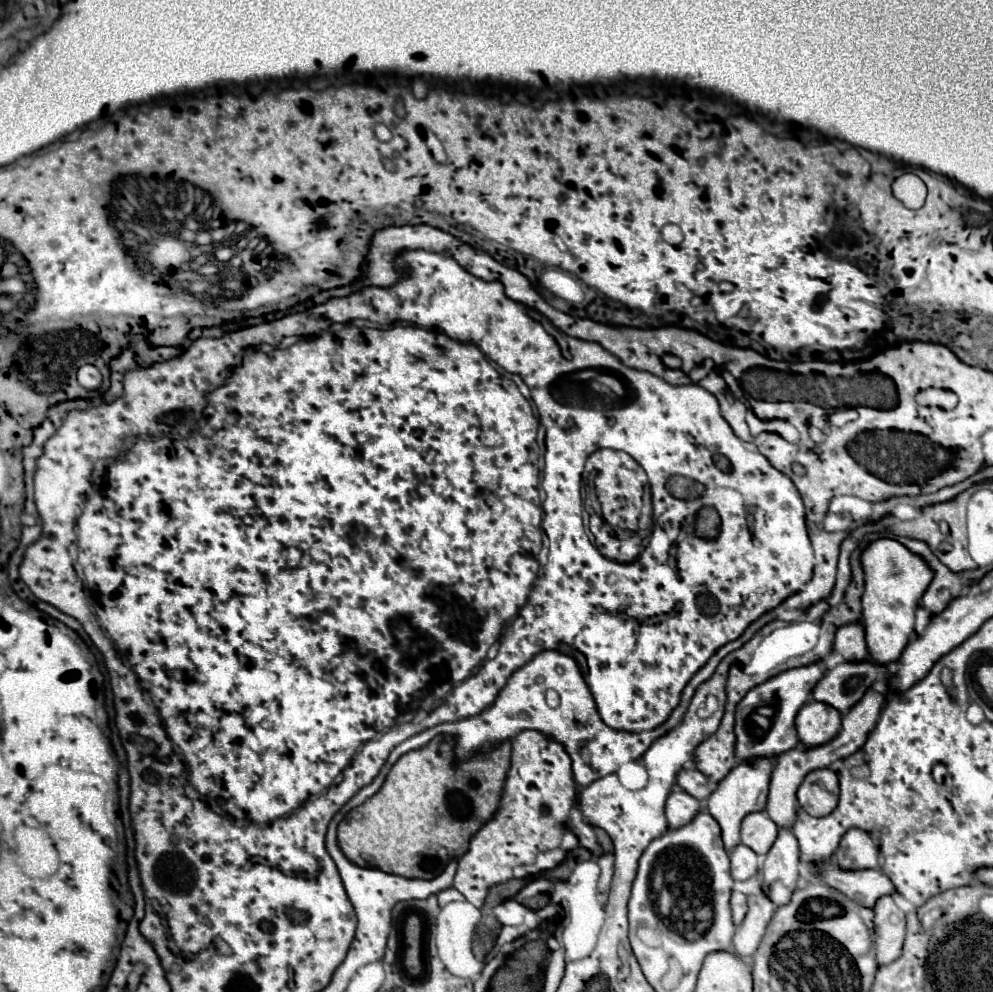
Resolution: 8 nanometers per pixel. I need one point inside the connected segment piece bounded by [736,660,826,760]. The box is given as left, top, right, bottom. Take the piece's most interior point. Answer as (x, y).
(765, 726)

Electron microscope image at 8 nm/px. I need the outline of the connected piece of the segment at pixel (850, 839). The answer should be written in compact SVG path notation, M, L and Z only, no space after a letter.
M850 828L834 854L834 862L842 868L878 868L878 846L872 836L860 828Z

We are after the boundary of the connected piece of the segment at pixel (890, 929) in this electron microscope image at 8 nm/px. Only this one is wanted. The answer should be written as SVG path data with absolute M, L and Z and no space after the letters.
M882 896L874 906L874 930L878 962L888 964L896 960L904 944L904 912L894 904L892 896Z

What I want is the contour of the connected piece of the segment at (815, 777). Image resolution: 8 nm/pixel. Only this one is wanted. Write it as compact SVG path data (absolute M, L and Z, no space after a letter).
M830 768L812 770L798 788L798 802L810 816L828 816L838 806L838 774Z

